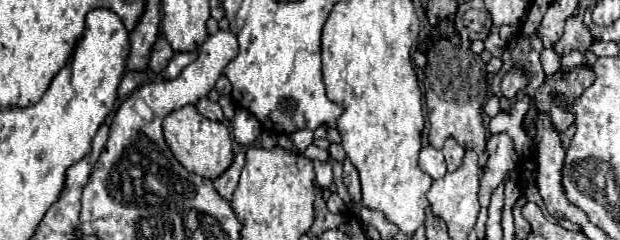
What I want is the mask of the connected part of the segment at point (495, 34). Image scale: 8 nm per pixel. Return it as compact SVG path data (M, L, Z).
M493 26L491 32L489 32L489 36L487 36L487 40L485 40L485 50L489 50L493 56L501 56L503 50L505 50L505 46L507 44L499 38L499 30Z

